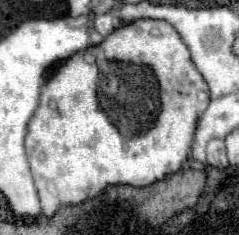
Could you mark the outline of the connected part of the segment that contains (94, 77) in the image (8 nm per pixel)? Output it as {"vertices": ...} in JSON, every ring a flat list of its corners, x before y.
{"vertices":[[139,19,135,23,129,23,129,25,123,25,123,27,115,29,97,47,93,47,89,51,79,51,73,57,69,57,49,77,49,81,43,85,39,107,33,111,33,117,31,117,29,127,27,127,27,137,23,139,23,147,27,151,29,165,31,165,31,171,33,171,33,179,35,179,39,197,41,197,43,215,51,217,59,209,59,205,79,205,81,201,99,195,107,185,123,185,123,183,127,183,127,185,133,185,133,187,145,187,145,185,151,185,151,183,163,179,169,173,177,173,181,169,183,161,189,155,193,133,195,133,195,123,197,123,199,115,203,113,203,109,207,109,207,105,209,105,209,87,207,87,207,81,195,69,185,43,181,41,179,33,167,21]]}

